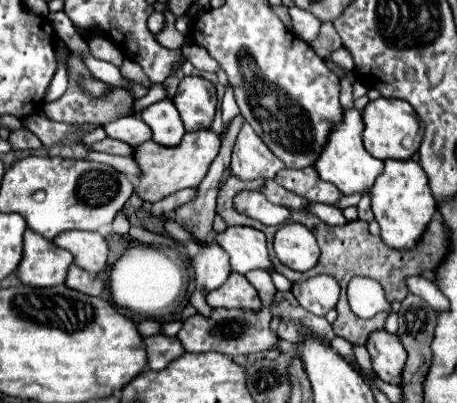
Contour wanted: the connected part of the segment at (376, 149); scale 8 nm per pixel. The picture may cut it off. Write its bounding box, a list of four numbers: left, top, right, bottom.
[362,97,424,161]

